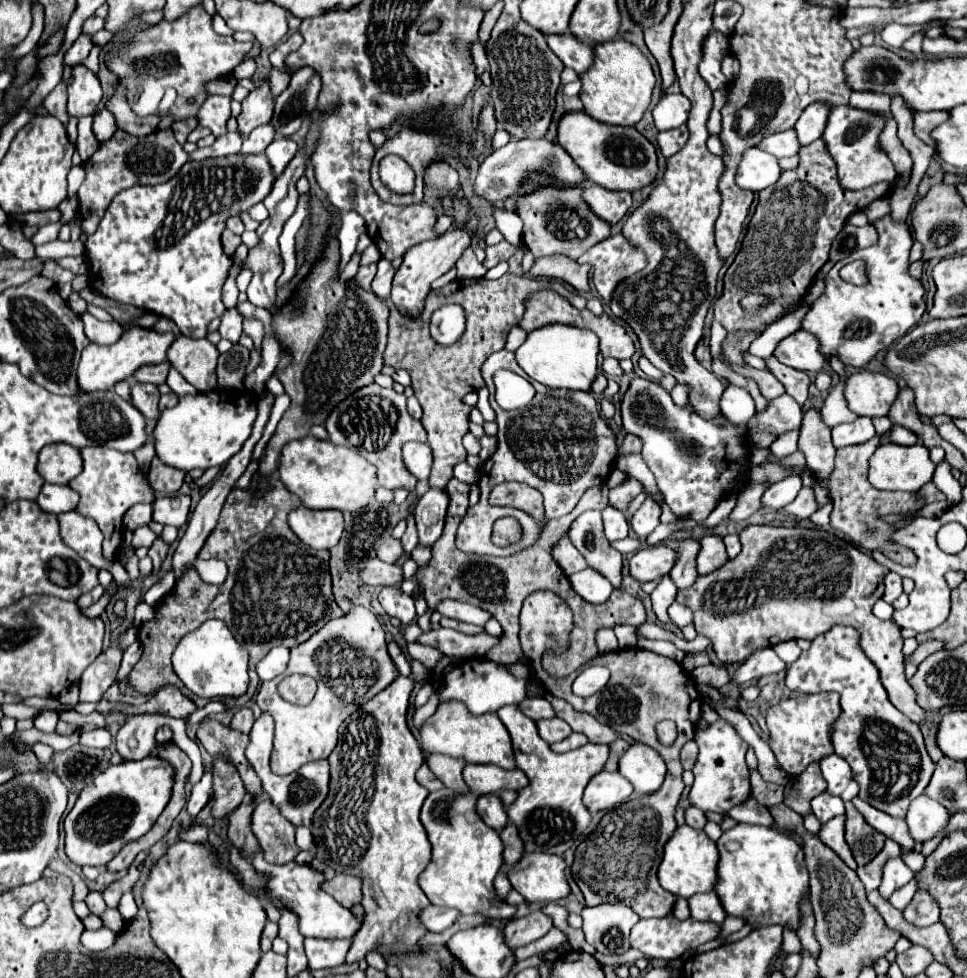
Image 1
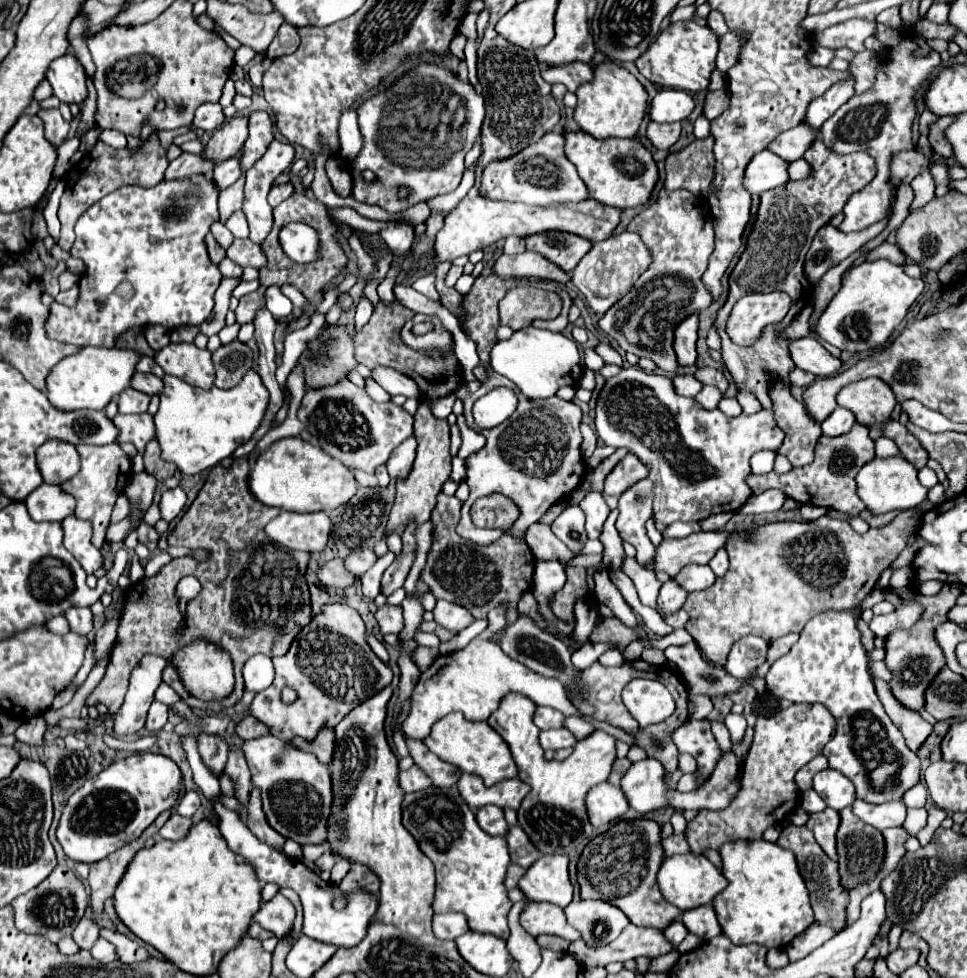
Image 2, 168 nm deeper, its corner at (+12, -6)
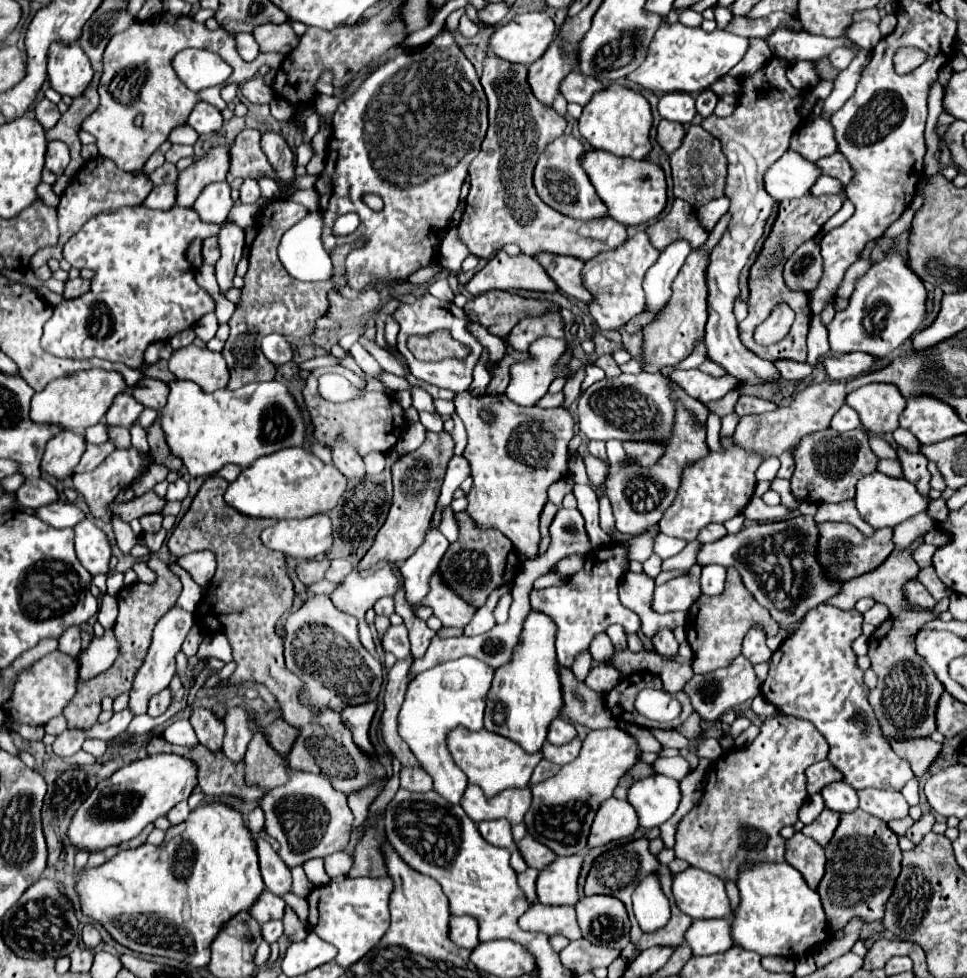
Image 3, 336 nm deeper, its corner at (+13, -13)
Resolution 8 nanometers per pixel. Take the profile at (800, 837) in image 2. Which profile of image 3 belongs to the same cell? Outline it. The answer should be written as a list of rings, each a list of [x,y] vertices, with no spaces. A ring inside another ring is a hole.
[[[795,832],[793,838],[787,840],[785,844],[785,860],[801,872],[801,876],[805,878],[805,882],[809,884],[809,888],[817,890],[819,882],[825,874],[825,852],[821,846],[817,846],[817,842],[813,842],[811,838],[807,838],[801,832]]]

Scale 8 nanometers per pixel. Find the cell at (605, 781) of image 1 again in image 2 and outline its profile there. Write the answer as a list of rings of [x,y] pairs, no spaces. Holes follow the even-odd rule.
[[[600,783],[590,789],[586,797],[586,807],[590,823],[594,827],[600,827],[614,819],[620,819],[628,811],[628,799],[620,787],[614,787],[610,783]]]

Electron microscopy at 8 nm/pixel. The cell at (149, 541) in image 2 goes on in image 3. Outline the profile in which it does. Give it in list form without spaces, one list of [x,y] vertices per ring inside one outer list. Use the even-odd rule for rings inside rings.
[[[145,514],[145,516],[139,518],[143,532],[159,532],[161,520],[163,520],[163,516],[159,516],[159,514]]]

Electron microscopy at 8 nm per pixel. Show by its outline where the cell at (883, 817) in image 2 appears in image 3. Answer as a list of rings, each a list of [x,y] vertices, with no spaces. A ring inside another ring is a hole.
[[[859,790],[859,808],[885,824],[891,820],[905,818],[909,814],[909,804],[905,802],[901,792],[887,792],[887,790]]]

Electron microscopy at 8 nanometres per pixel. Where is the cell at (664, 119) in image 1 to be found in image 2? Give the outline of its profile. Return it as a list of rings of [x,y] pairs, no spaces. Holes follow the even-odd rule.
[[[662,89],[652,99],[650,119],[656,123],[674,123],[684,121],[694,109],[694,99],[686,91],[678,89]]]

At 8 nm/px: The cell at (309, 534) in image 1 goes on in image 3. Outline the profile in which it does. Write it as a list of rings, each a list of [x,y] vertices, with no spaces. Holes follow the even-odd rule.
[[[327,514],[305,520],[279,520],[261,532],[261,542],[291,558],[315,558],[333,544],[331,520]]]

